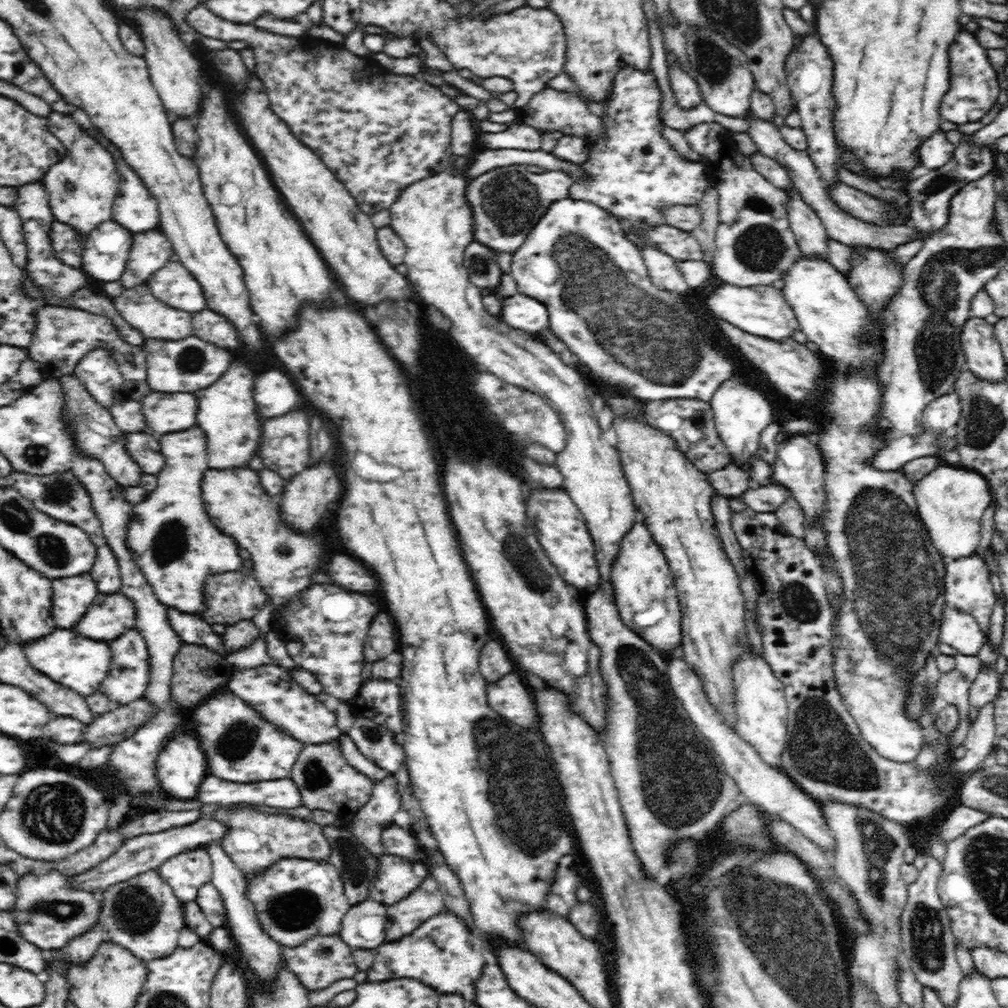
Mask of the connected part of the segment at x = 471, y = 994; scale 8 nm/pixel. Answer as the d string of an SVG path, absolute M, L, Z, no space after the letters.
M444 912L425 920L412 934L376 947L373 963L366 970L366 981L380 983L392 979L418 979L441 995L460 994L468 1004L474 1004L476 981L486 964L482 955L486 942L476 938L453 912Z

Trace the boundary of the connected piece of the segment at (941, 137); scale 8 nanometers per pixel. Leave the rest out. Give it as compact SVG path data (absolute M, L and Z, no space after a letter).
M938 130L918 146L919 160L929 171L944 167L953 158L955 144L950 143L944 133Z

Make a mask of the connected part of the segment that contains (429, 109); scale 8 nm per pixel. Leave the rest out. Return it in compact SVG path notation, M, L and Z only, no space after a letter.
M198 4L186 14L188 25L204 37L242 41L252 49L256 74L264 82L272 111L276 112L304 146L314 150L320 161L355 198L360 210L369 216L390 209L410 184L442 173L454 163L451 149L451 122L462 108L415 75L397 75L367 57L355 56L342 46L312 37L295 38L265 32L253 24L235 24L216 16L206 5Z

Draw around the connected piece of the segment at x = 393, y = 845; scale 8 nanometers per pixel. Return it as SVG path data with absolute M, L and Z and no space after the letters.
M390 823L388 828L384 827L381 839L389 855L396 855L406 860L416 860L420 846L411 829L405 830L398 824Z

